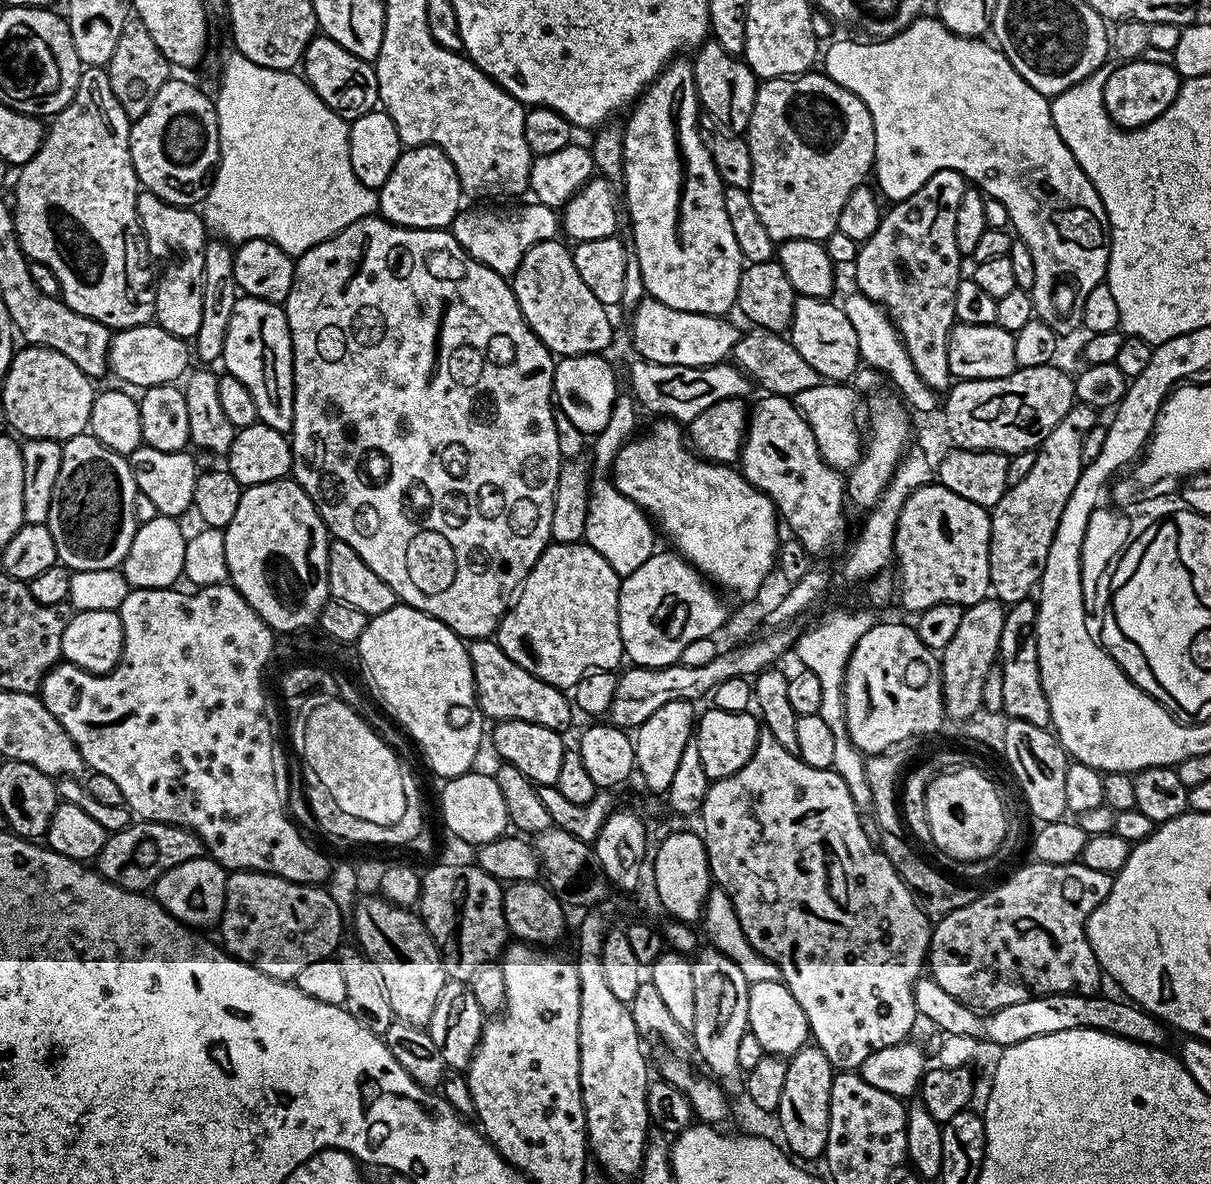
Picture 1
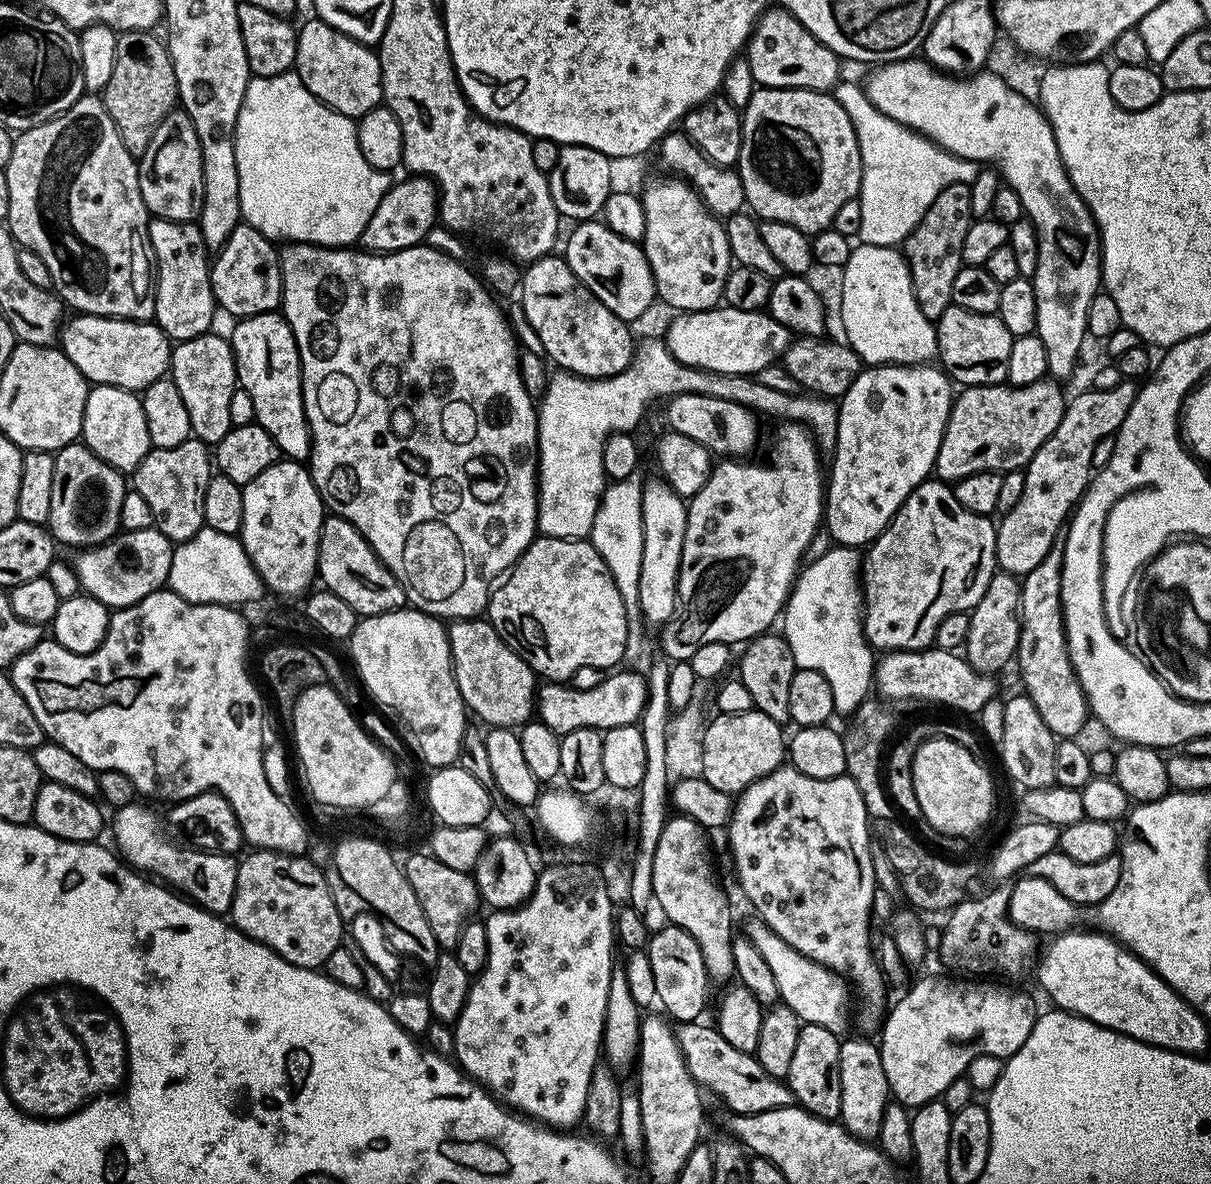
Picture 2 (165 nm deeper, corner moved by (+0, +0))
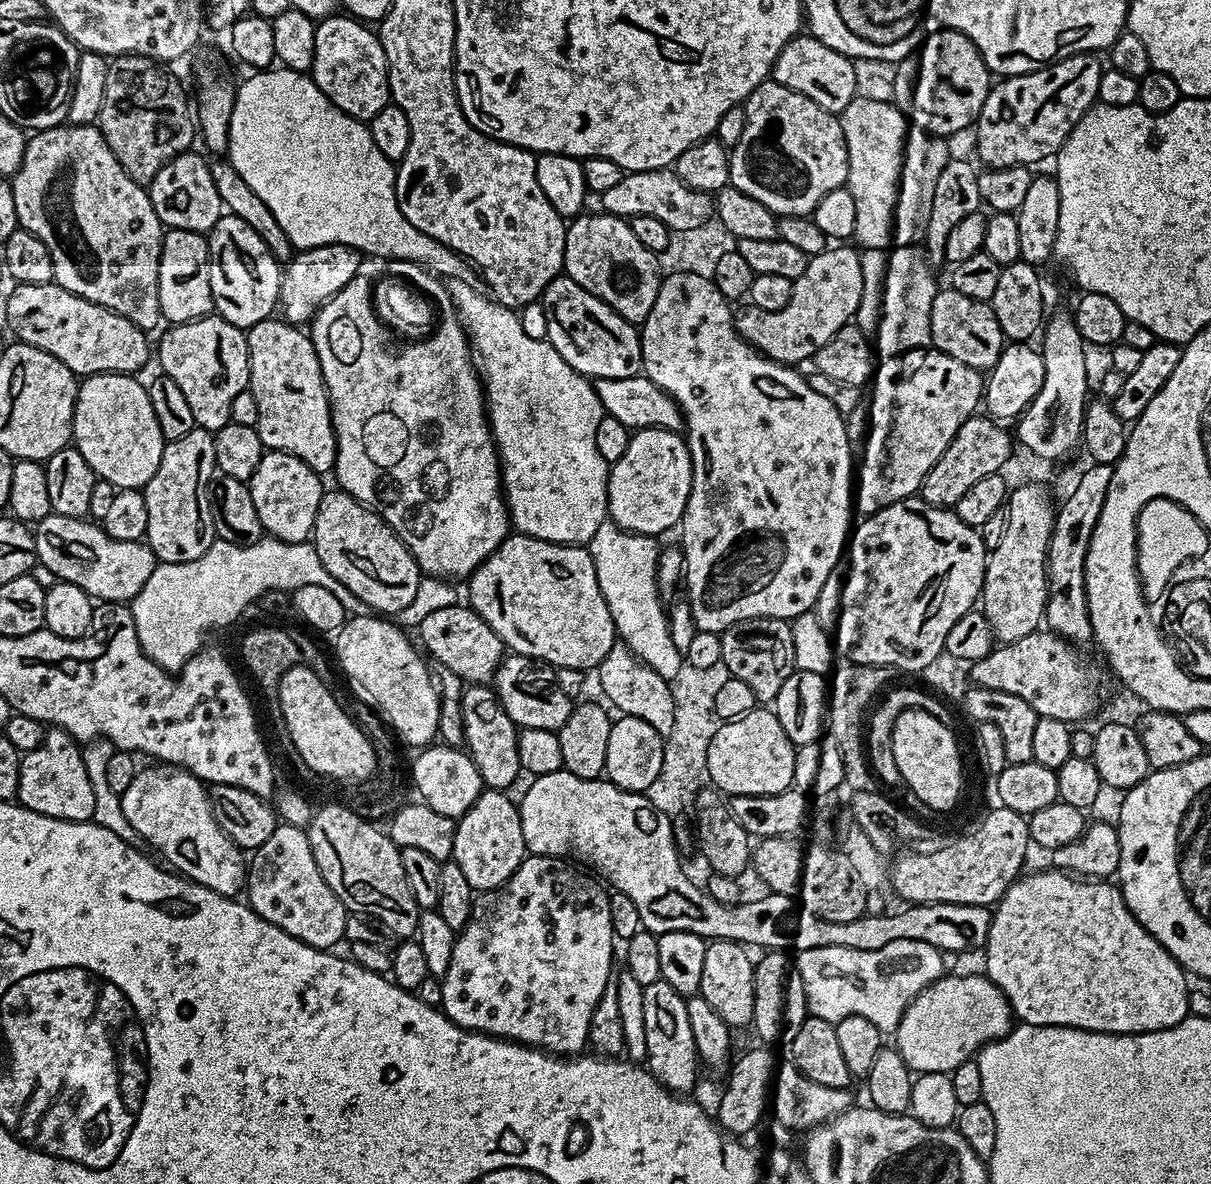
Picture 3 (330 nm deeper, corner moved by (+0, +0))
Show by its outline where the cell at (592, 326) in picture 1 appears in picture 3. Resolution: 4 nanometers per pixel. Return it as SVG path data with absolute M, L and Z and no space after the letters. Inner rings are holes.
M568 275L556 276L546 286L542 301L546 314L547 340L554 350L576 372L583 376L602 378L630 378L642 372L640 363L640 333L637 325L622 319L615 310L606 306Z

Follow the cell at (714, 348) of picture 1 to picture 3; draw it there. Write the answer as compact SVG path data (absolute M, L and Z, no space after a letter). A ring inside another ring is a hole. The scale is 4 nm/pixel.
M829 246L822 254L811 257L806 270L802 270L797 280L792 281L790 302L786 302L782 310L771 312L751 306L745 307L745 312L741 316L739 313L734 320L736 331L739 332L741 338L748 341L760 355L767 356L769 360L774 360L777 364L796 366L799 365L799 360L811 361L815 352L822 350L822 346L826 346L826 342L830 342L830 338L834 338L834 334L838 334L842 326L850 323L862 302L861 253L848 247L852 246Z

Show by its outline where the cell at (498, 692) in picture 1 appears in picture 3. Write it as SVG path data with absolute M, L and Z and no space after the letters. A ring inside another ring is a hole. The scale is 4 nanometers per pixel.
M463 603L446 606L427 614L418 627L419 643L424 643L423 651L435 663L446 666L462 682L469 685L487 685L500 669L500 662L506 655L504 643L494 634L494 630L471 606Z

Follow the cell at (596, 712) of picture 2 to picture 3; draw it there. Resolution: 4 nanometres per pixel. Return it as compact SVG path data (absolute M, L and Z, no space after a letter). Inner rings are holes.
M505 655L494 677L497 700L508 717L520 728L537 728L556 732L570 718L574 704L556 684L557 669L530 656Z

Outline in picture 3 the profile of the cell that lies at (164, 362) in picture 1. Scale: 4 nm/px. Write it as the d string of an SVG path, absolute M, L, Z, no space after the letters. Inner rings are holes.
M21 284L16 287L9 302L8 328L15 339L22 344L32 344L38 350L46 350L46 354L54 354L58 362L62 362L77 377L87 378L103 372L113 372L119 376L139 373L139 368L148 360L148 336L145 329L130 322L122 314L112 312L109 308L98 306L86 298L74 295L70 290L61 288L59 284Z

